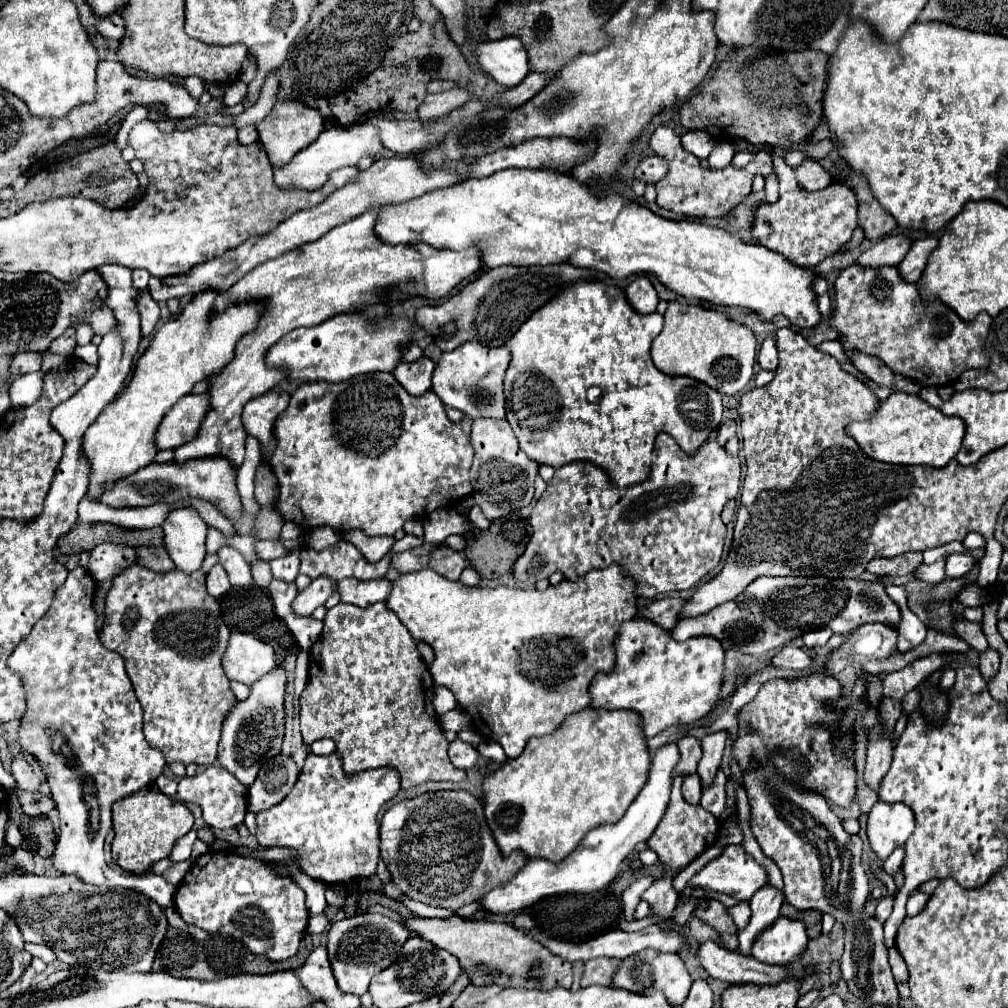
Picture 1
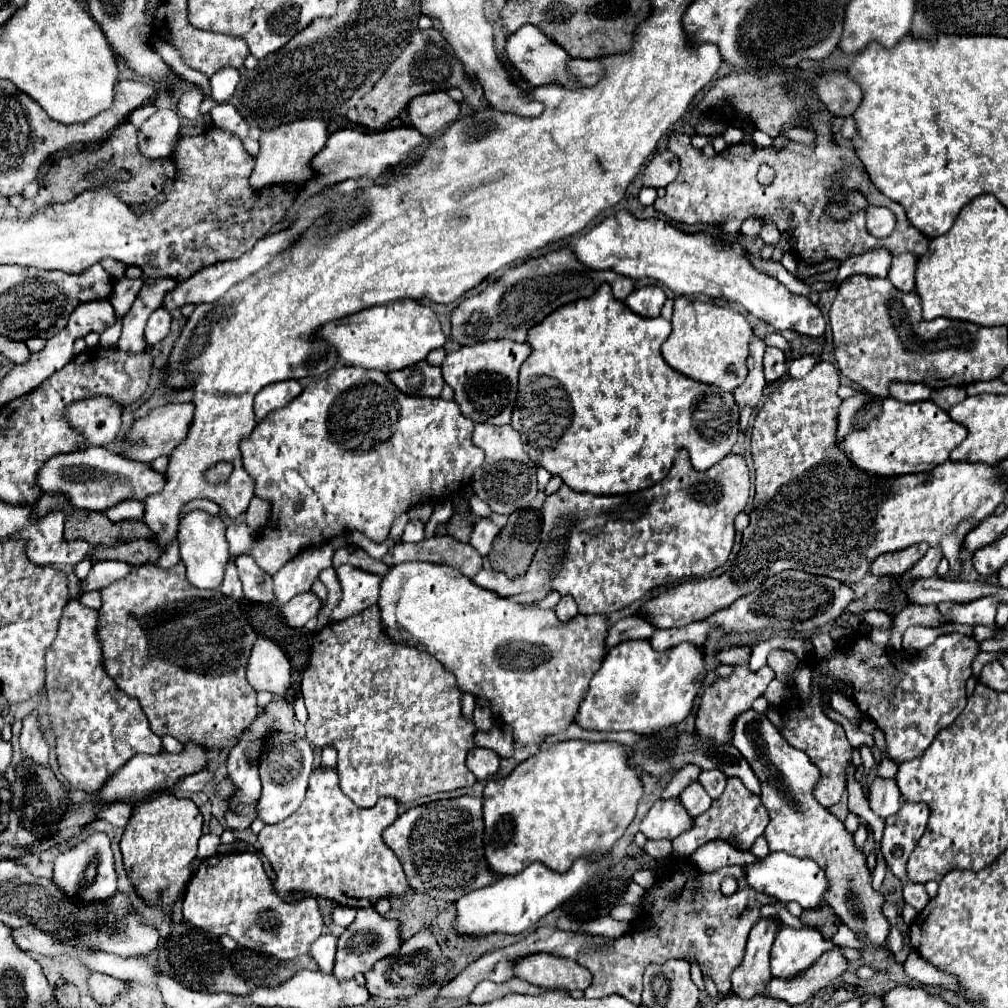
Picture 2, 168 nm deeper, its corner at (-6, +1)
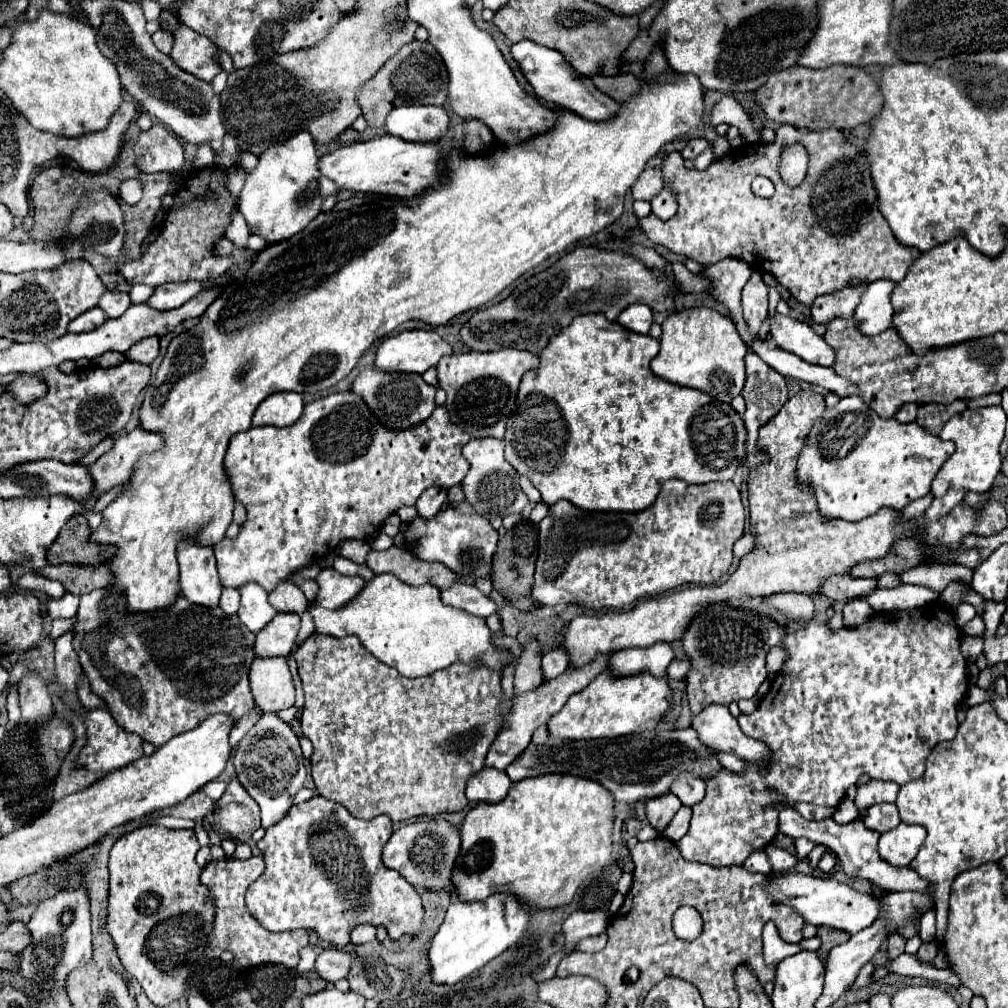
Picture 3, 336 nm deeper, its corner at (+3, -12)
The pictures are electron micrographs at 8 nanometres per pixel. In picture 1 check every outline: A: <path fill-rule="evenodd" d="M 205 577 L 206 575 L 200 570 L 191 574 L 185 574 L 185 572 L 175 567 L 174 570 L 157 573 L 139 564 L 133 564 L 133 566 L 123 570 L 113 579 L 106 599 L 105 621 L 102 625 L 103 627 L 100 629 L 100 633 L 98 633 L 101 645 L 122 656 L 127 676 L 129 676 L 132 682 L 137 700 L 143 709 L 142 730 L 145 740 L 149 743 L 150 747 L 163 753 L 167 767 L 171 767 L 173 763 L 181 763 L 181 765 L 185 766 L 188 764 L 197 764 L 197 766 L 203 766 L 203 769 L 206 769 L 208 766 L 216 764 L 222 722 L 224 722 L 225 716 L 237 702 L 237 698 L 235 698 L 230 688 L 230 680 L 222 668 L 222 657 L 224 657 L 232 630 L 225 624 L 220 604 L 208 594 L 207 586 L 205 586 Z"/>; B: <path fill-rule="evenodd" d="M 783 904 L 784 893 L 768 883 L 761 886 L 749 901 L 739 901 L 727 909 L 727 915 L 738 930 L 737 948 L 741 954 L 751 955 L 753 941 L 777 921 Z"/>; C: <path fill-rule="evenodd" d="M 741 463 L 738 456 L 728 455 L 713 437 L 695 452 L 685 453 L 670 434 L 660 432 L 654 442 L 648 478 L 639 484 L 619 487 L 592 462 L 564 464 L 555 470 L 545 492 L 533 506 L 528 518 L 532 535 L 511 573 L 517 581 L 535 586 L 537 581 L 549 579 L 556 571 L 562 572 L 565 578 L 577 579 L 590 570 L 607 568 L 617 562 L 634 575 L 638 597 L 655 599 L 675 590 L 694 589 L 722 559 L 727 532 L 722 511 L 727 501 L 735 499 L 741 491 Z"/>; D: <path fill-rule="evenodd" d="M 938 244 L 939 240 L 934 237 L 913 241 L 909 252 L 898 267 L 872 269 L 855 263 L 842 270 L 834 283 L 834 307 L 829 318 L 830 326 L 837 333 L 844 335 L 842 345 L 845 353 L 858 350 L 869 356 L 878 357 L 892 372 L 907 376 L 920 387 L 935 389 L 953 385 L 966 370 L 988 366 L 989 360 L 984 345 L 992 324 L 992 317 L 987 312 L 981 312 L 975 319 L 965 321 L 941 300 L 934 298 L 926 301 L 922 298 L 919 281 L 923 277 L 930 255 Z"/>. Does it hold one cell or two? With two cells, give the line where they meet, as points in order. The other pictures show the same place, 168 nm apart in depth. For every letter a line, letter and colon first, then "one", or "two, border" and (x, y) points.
A: one
B: two, border (749, 901), (751, 915), (739, 933)
C: one
D: two, border (898, 267), (899, 273), (907, 281), (918, 282)

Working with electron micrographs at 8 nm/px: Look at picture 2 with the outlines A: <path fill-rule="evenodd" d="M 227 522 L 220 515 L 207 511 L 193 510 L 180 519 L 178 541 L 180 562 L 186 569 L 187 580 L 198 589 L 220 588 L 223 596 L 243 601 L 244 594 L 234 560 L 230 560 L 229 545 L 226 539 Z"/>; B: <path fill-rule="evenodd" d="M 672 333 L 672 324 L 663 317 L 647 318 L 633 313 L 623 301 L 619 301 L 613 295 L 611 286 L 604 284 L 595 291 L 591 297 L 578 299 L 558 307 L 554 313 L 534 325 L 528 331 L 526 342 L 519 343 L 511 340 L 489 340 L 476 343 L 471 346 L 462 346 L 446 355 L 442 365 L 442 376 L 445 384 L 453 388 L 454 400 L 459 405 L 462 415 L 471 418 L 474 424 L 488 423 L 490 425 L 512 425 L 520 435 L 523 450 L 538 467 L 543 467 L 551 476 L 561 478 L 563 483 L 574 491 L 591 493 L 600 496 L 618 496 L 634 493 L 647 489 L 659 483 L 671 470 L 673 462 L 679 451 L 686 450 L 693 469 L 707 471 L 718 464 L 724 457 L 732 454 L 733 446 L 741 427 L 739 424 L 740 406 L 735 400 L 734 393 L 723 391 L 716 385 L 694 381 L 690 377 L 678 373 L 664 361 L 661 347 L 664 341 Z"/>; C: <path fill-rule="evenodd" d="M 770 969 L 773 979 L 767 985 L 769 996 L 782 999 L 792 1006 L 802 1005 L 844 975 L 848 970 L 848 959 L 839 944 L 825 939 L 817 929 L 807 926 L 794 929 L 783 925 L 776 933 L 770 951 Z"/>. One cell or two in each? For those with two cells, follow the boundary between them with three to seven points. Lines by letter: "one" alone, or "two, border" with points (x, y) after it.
A: two, border (229, 559), (223, 570), (220, 587)
B: two, border (525, 342), (532, 351), (519, 367), (517, 390), (511, 411), (510, 423)
C: two, border (834, 944), (832, 949), (827, 950), (797, 976), (787, 980), (773, 977)

